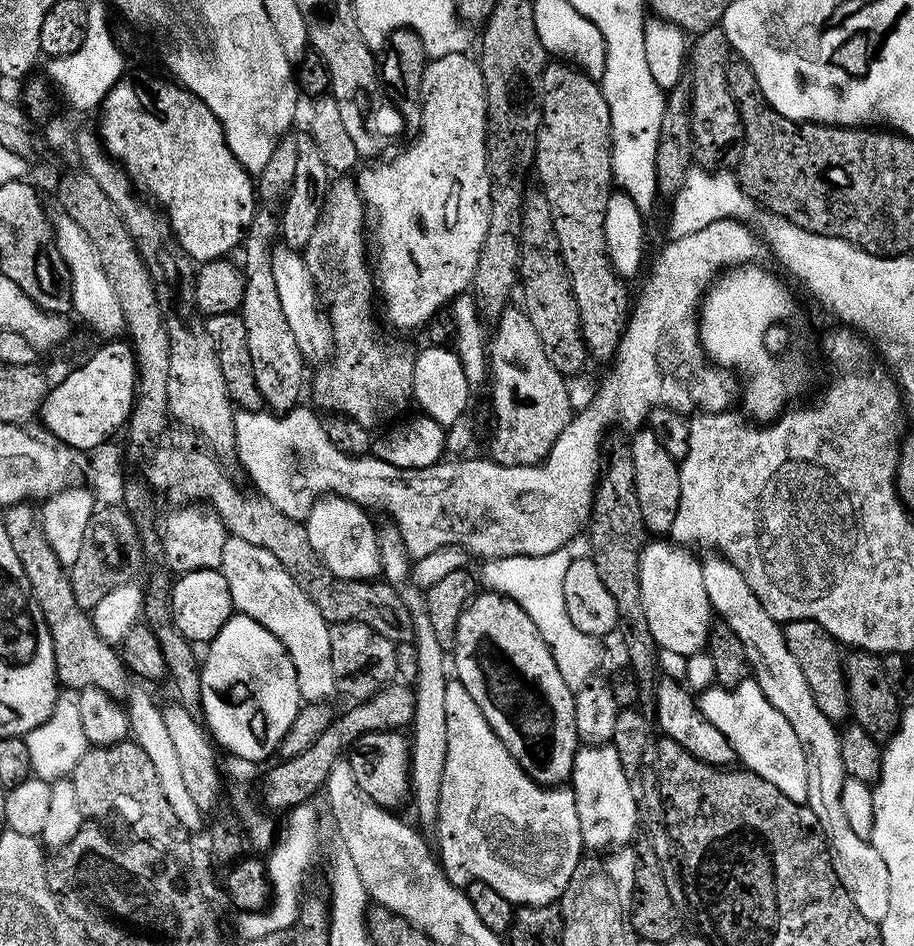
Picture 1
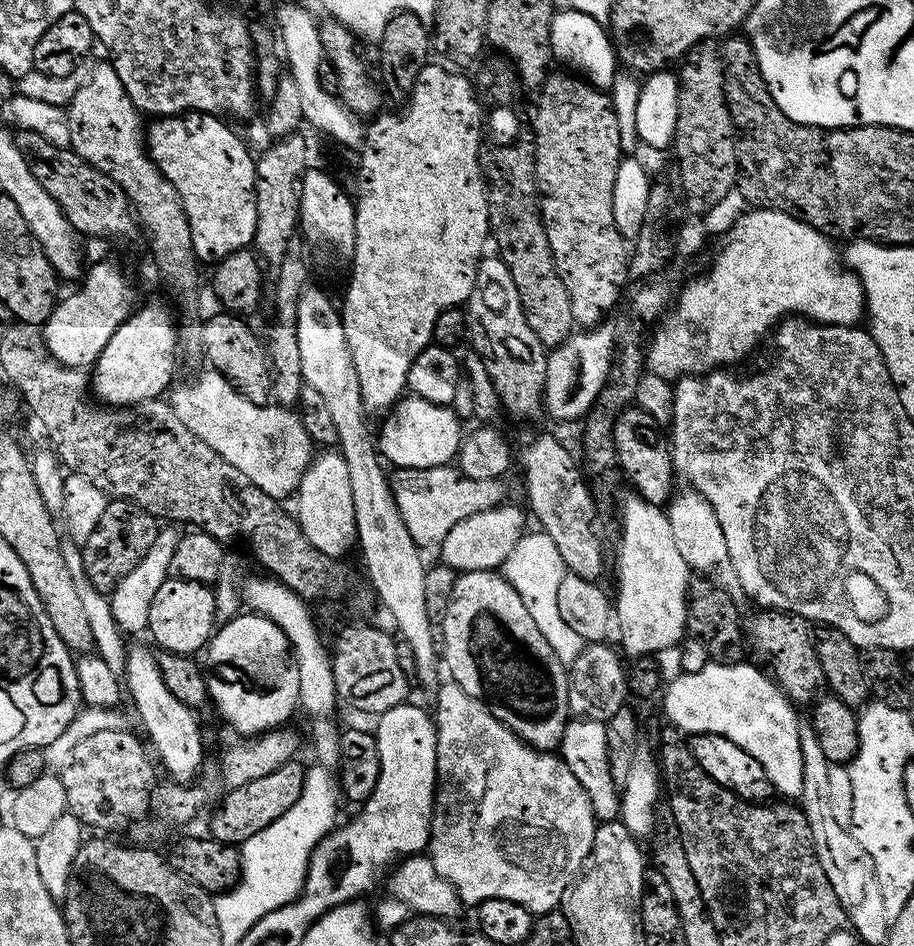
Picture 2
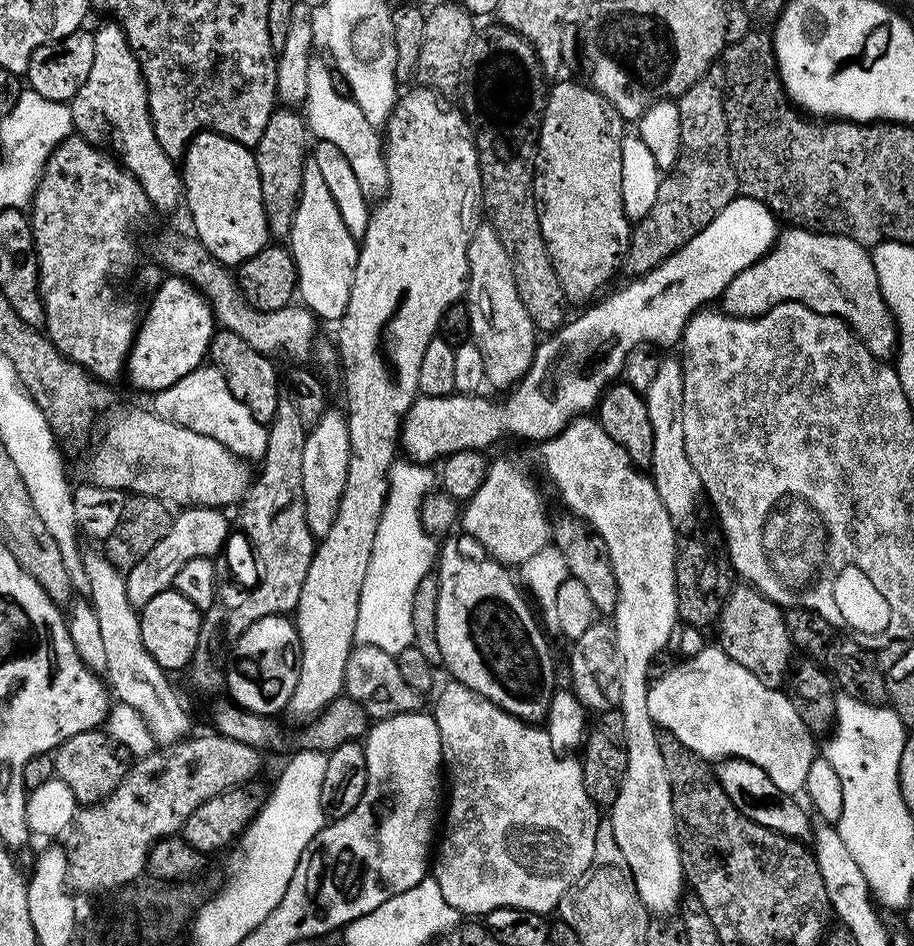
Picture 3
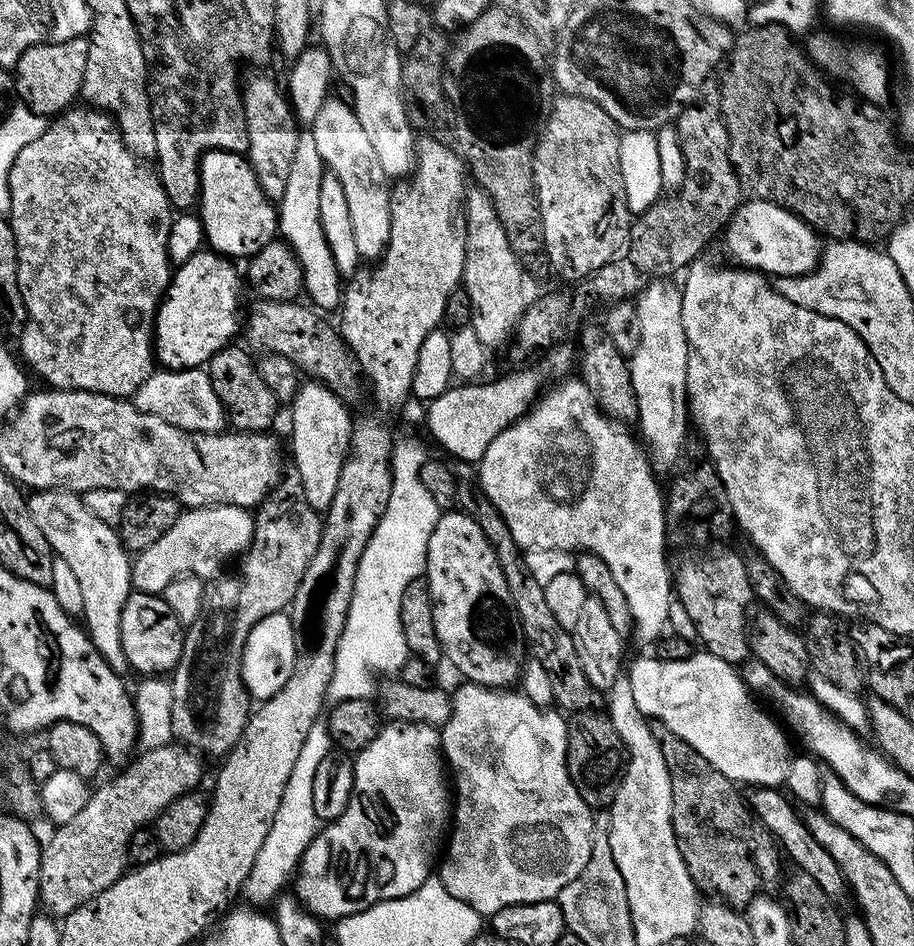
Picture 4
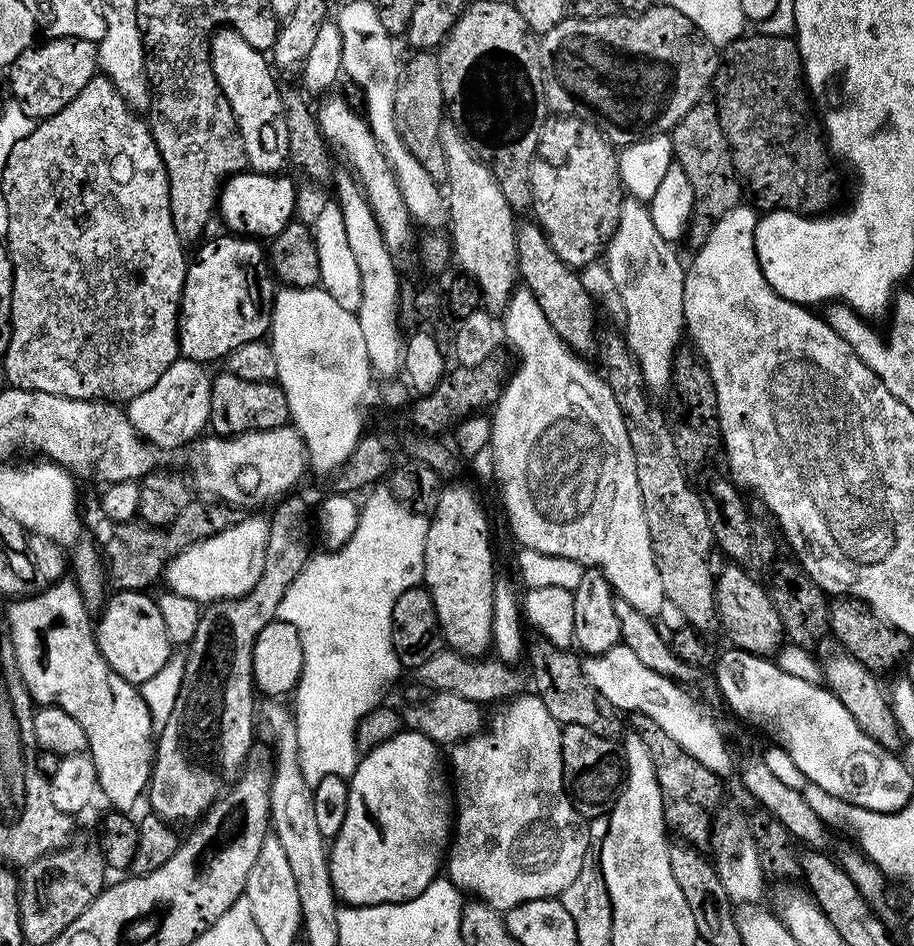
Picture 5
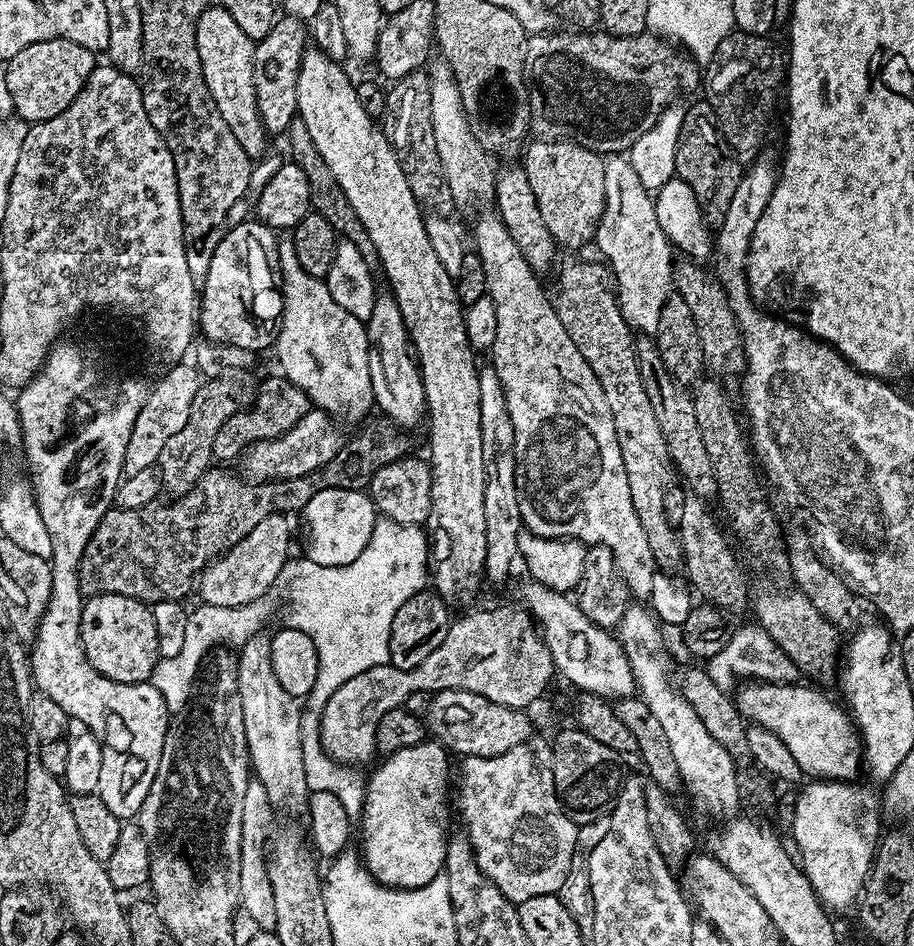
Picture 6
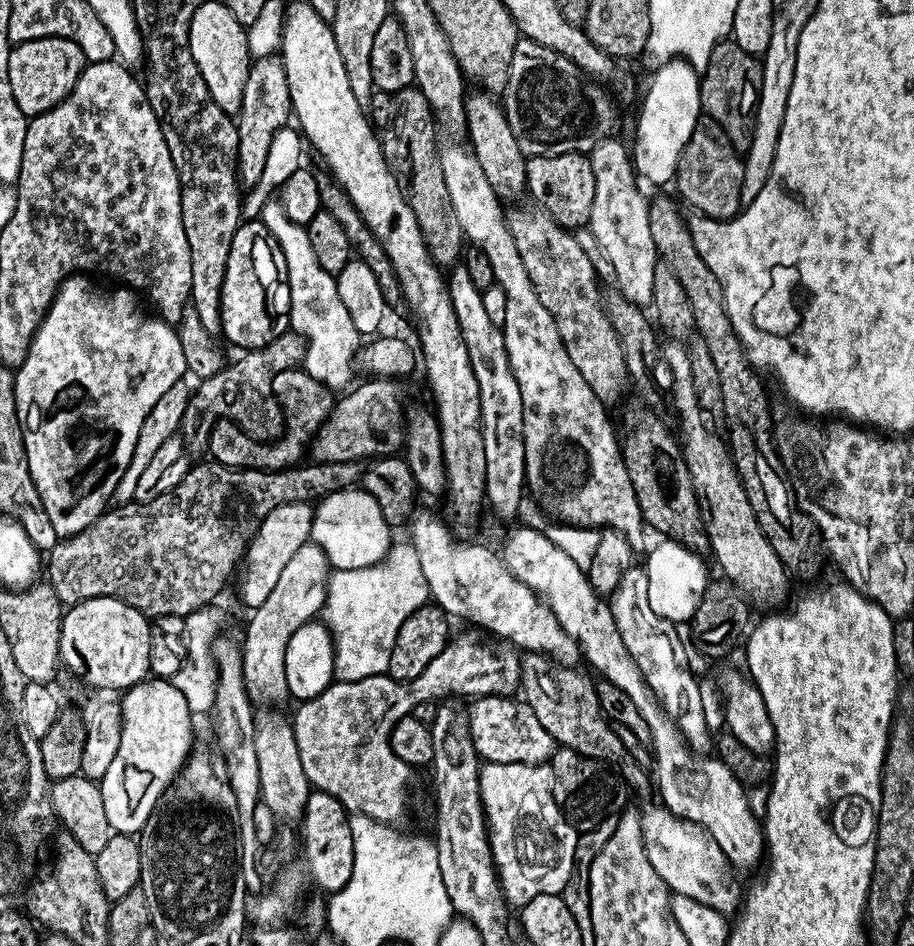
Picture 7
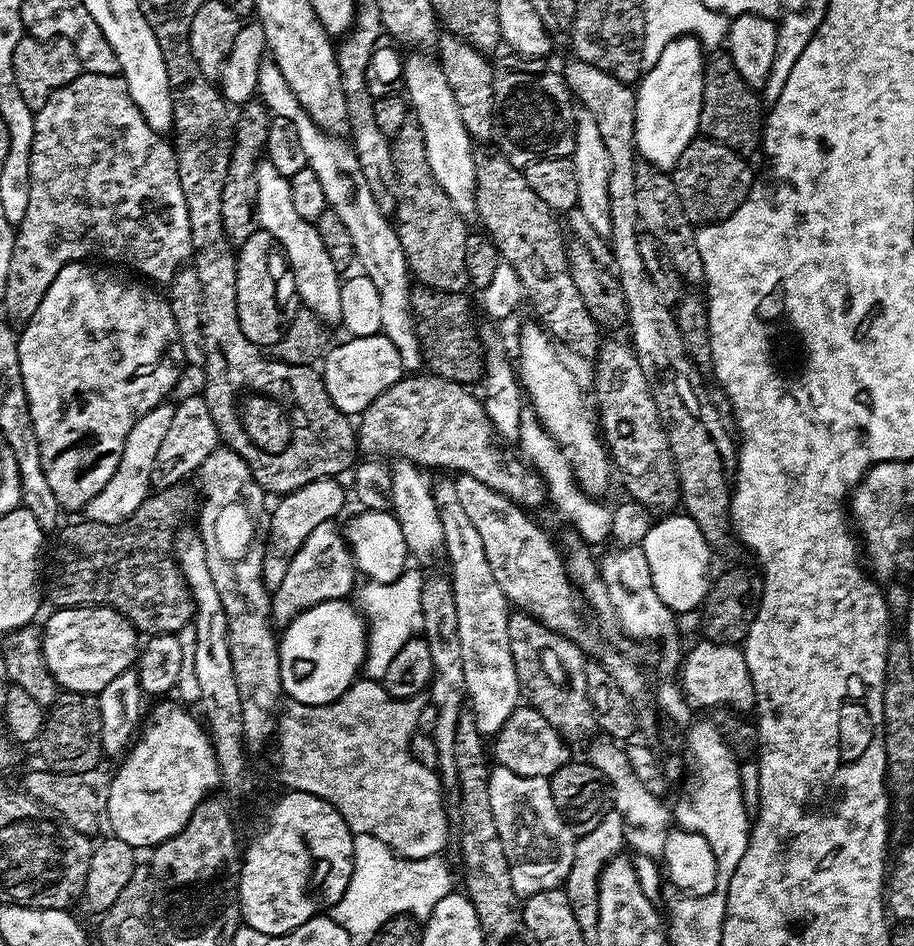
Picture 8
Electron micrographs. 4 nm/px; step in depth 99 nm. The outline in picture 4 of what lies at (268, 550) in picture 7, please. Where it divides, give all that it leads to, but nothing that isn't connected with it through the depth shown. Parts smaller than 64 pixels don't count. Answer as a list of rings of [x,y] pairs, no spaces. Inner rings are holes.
[[[211,504],[208,508],[181,511],[177,521],[148,549],[142,549],[131,561],[132,586],[138,592],[163,593],[170,582],[189,574],[209,578],[231,556],[247,553],[252,543],[254,516],[249,509],[229,504]]]

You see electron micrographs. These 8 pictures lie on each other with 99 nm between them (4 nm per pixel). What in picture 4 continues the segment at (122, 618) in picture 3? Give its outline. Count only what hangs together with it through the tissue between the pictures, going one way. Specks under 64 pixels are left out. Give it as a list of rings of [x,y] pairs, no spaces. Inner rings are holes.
[[[36,490],[27,497],[26,507],[33,516],[34,522],[46,536],[49,546],[59,559],[70,565],[70,570],[78,578],[82,589],[82,600],[84,602],[84,615],[82,617],[83,627],[92,639],[92,645],[102,654],[102,658],[110,667],[121,674],[129,671],[128,659],[122,650],[122,608],[126,606],[128,597],[132,595],[132,565],[129,553],[126,551],[117,529],[111,524],[102,522],[102,518],[94,518],[90,510],[77,493],[63,490]]]

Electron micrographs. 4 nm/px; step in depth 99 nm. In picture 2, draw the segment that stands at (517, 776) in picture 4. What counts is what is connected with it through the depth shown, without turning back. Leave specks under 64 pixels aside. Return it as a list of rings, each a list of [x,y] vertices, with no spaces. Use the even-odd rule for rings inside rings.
[[[454,682],[441,683],[440,687],[435,689],[436,696],[436,712],[434,708],[434,719],[436,722],[436,806],[432,809],[432,837],[428,839],[427,855],[431,857],[434,869],[454,888],[460,896],[461,901],[465,905],[475,906],[489,900],[490,898],[506,898],[510,902],[518,902],[522,906],[526,906],[534,914],[541,912],[551,912],[563,901],[565,892],[572,887],[574,881],[579,877],[582,869],[587,865],[588,856],[592,852],[592,843],[594,842],[594,834],[596,833],[597,819],[594,810],[590,806],[590,798],[586,794],[586,790],[582,790],[582,782],[578,782],[578,778],[574,778],[574,773],[570,771],[570,766],[566,766],[566,762],[561,760],[559,755],[552,752],[538,752],[531,748],[525,740],[520,740],[513,734],[506,725],[498,722],[498,718],[494,718],[494,714],[490,714],[490,710],[478,698],[474,698],[470,694],[466,694],[466,690],[462,690],[462,686],[458,686]]]

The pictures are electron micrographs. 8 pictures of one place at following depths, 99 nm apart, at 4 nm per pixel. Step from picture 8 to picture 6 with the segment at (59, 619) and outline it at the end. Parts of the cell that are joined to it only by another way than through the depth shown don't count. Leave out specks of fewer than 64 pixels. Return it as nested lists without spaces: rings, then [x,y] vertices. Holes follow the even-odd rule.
[[[102,594],[85,599],[80,619],[80,645],[94,670],[123,684],[142,684],[152,679],[156,661],[161,658],[158,630],[149,605],[122,594]]]

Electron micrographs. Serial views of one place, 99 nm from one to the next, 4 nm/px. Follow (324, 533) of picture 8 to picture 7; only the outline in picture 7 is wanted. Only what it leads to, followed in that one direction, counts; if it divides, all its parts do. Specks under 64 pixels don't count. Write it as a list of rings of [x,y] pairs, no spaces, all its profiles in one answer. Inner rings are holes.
[[[313,542],[298,546],[298,550],[294,550],[290,562],[286,562],[286,566],[282,566],[282,574],[278,574],[278,582],[274,582],[274,590],[270,590],[266,602],[262,602],[262,606],[251,609],[249,616],[252,617],[249,618],[248,629],[244,632],[241,654],[245,690],[248,691],[250,701],[257,705],[280,706],[284,699],[289,699],[290,693],[286,682],[286,646],[290,642],[290,638],[294,638],[294,630],[309,623],[323,609],[329,575],[330,565],[322,549]]]

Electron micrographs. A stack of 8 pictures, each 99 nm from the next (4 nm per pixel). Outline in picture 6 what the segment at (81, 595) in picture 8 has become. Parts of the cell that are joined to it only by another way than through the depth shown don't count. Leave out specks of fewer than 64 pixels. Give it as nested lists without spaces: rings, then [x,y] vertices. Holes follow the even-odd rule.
[[[378,416],[374,424],[380,428],[380,444],[376,444],[375,430],[364,428],[353,440],[345,439],[338,454],[334,454],[334,458],[330,458],[326,466],[310,474],[302,474],[298,478],[245,482],[239,475],[227,476],[218,468],[220,466],[212,466],[189,493],[169,499],[167,501],[169,504],[153,502],[138,510],[126,510],[115,506],[109,508],[102,522],[98,522],[90,542],[86,542],[86,550],[80,559],[81,593],[85,597],[122,594],[126,598],[143,600],[149,606],[163,600],[183,601],[184,596],[190,595],[191,592],[193,595],[194,585],[209,563],[217,556],[223,556],[238,542],[242,542],[242,538],[246,538],[250,530],[254,530],[254,526],[262,522],[262,518],[273,514],[299,513],[314,494],[327,488],[352,491],[367,489],[368,483],[374,478],[374,474],[378,474],[378,470],[382,470],[382,466],[409,455],[411,448],[407,431],[393,426],[392,420],[385,416]]]

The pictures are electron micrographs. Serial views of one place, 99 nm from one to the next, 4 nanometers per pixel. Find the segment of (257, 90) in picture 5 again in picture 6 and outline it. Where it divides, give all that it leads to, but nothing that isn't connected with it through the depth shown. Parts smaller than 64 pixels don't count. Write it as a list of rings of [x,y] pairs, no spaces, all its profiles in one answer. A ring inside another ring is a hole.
[[[207,8],[196,23],[196,45],[206,86],[214,98],[218,114],[222,114],[222,122],[230,126],[230,134],[238,138],[248,156],[263,157],[267,153],[264,151],[268,148],[270,133],[260,117],[254,90],[254,41],[224,8]]]

